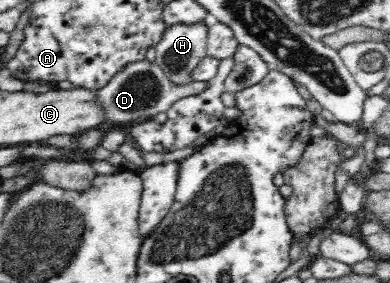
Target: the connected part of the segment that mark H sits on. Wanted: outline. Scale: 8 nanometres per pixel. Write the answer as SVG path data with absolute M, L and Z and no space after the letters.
M209 21L166 27L156 43L154 62L177 84L190 84L189 74L205 58Z

